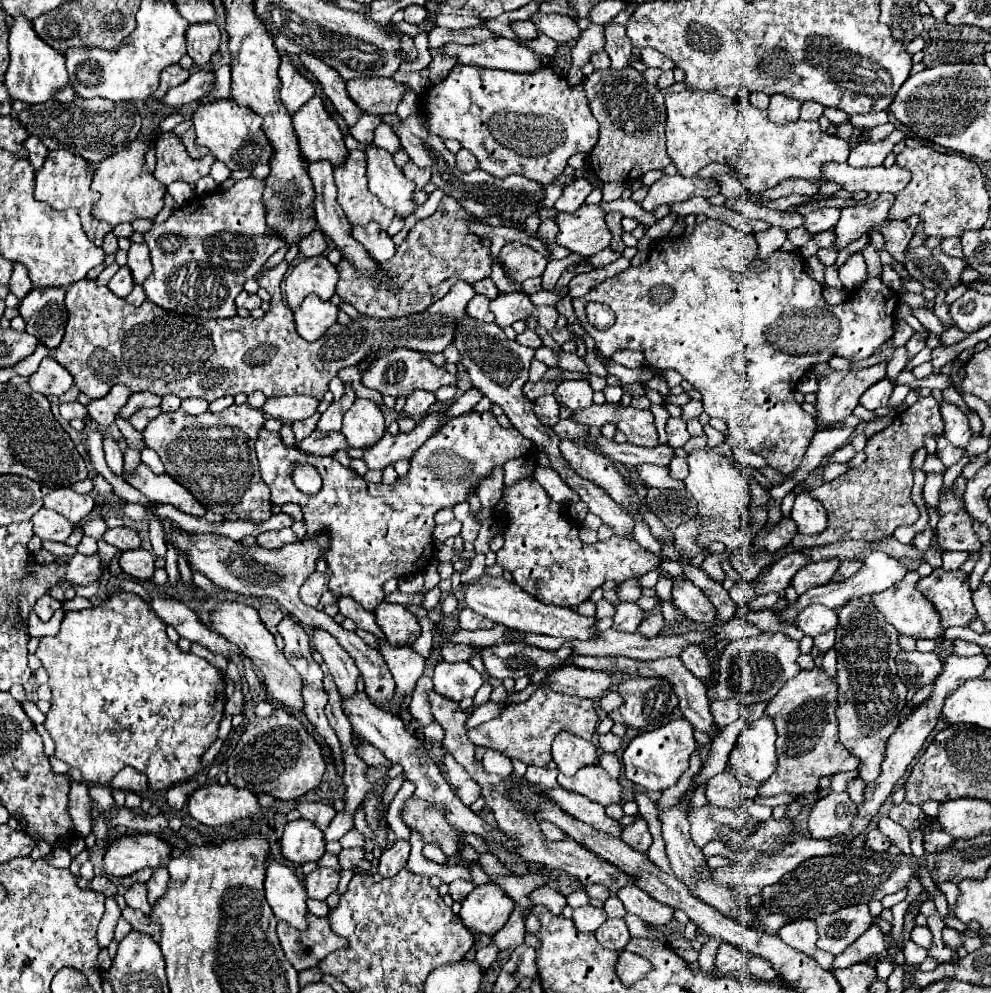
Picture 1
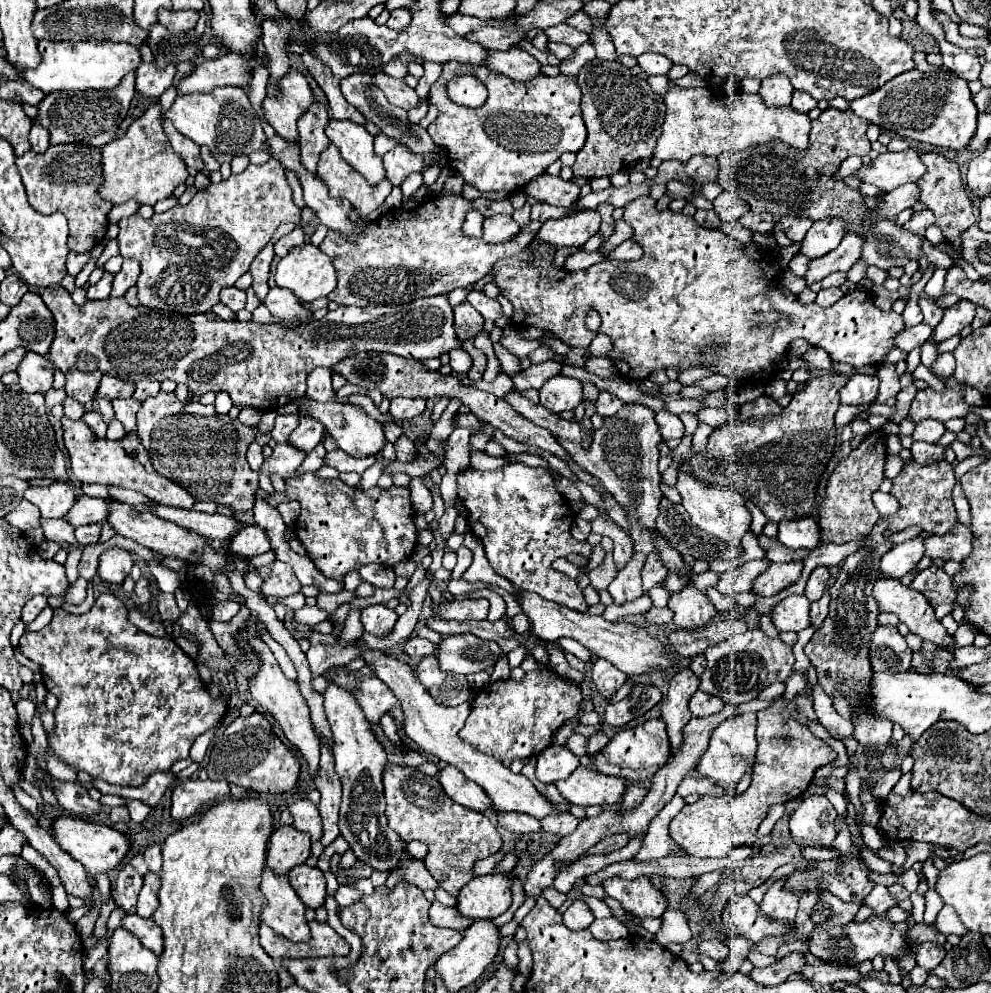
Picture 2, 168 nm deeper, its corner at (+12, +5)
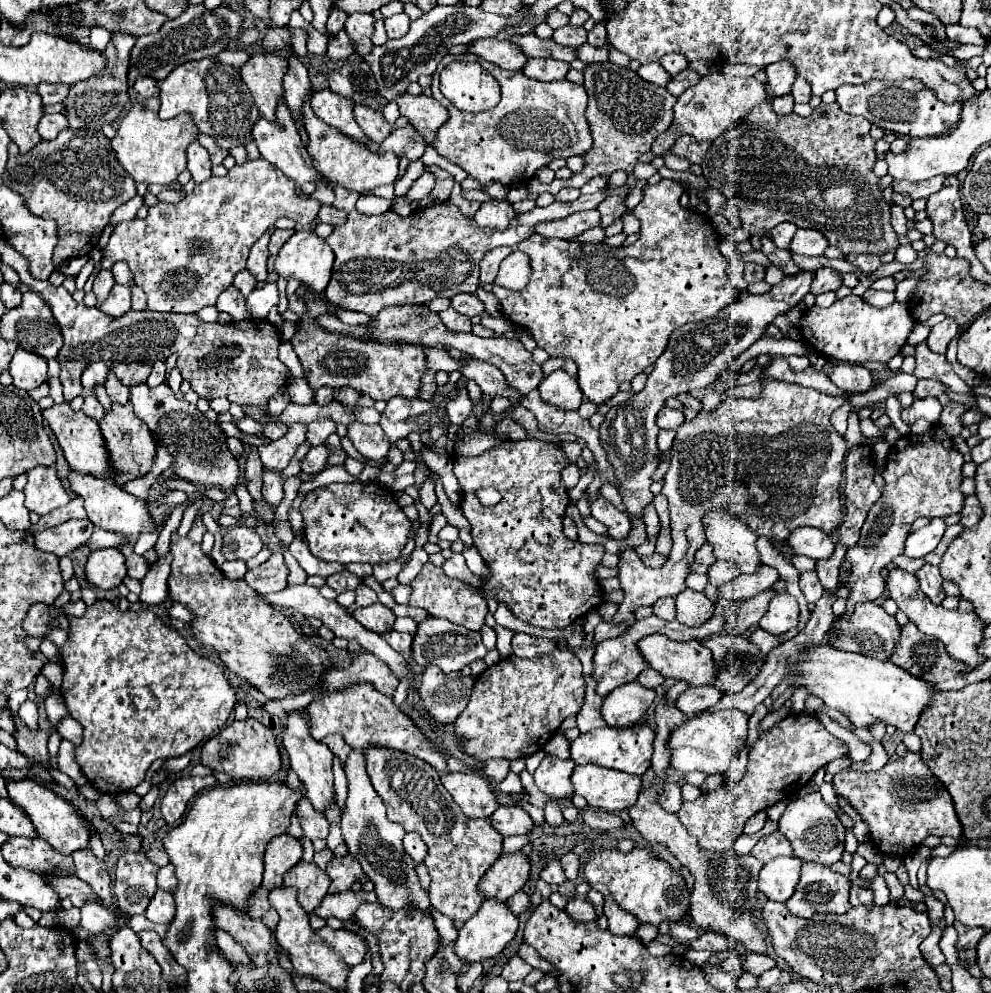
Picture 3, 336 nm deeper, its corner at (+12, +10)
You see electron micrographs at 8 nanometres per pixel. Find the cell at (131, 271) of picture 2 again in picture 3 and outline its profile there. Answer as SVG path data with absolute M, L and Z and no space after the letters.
M115 284L113 290L109 292L107 300L99 304L99 310L105 312L107 316L119 318L131 310L131 288Z

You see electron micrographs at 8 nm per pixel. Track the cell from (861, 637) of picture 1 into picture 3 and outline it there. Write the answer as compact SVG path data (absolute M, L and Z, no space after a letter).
M933 424L933 428L921 436L907 434L901 436L893 446L885 462L883 480L885 488L881 498L871 506L867 520L861 528L861 538L855 548L849 548L845 558L851 560L851 576L849 576L849 590L851 596L847 598L847 608L853 610L857 602L873 602L885 592L885 582L881 570L903 552L905 540L911 532L911 524L921 518L937 518L937 516L951 516L963 510L963 492L959 490L963 474L963 456L957 452L953 438L951 446L945 444L943 436L949 436L941 424Z

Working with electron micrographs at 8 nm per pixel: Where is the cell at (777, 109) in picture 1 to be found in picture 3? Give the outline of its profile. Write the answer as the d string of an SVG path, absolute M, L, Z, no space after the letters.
M781 60L781 62L775 62L775 64L769 64L765 68L767 76L769 76L769 86L773 90L775 96L783 96L783 94L789 94L791 92L791 86L797 78L795 74L795 68L791 62L787 60Z

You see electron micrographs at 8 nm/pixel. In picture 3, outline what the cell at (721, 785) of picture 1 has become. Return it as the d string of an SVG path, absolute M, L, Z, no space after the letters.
M675 782L665 784L661 796L657 798L657 802L659 802L659 806L663 806L667 812L677 814L679 808L681 808L681 804L683 804L683 798L681 798L681 786L675 784Z

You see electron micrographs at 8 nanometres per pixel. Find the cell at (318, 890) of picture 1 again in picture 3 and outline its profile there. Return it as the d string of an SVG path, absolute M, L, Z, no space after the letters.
M297 862L283 878L283 886L293 886L299 890L297 900L305 912L311 912L321 904L329 888L329 876L317 866L307 862Z

